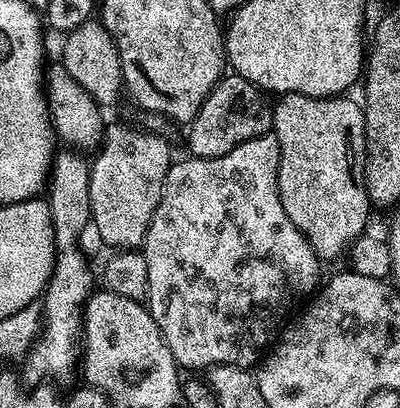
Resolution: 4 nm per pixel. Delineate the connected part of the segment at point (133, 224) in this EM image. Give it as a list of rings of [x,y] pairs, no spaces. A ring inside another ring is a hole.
[[[110,124],[103,134],[103,140],[92,158],[89,170],[89,186],[91,187],[91,220],[99,227],[99,235],[106,246],[114,250],[140,250],[145,243],[147,227],[155,215],[155,207],[161,198],[165,176],[171,164],[169,145],[161,138],[162,134],[144,127],[136,129],[133,125]]]

